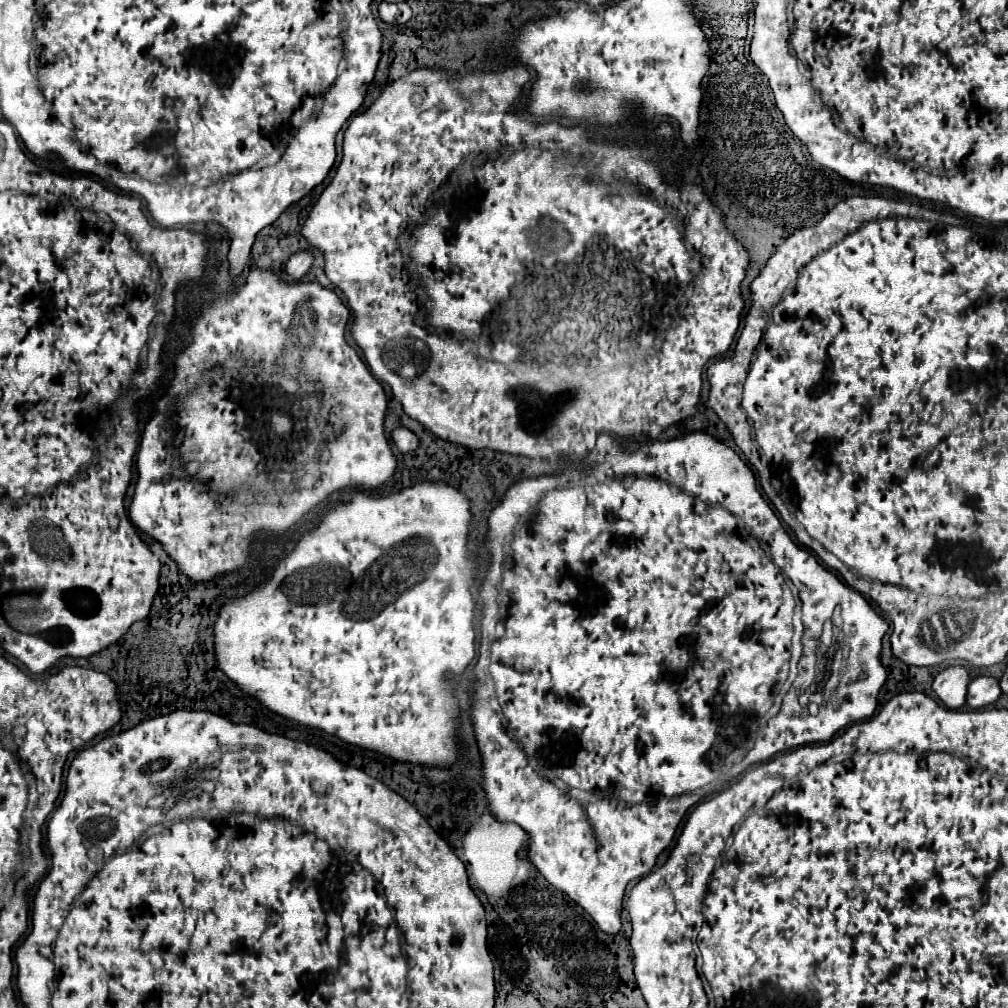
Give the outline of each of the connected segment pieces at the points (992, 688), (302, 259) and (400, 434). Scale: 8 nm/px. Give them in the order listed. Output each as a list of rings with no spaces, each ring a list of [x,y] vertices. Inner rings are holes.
[[[980,675],[970,683],[966,703],[972,709],[980,709],[980,707],[986,707],[986,705],[994,703],[1000,695],[1002,695],[1002,689],[998,685],[998,679],[988,677],[988,675]]]
[[[296,253],[288,259],[286,263],[286,273],[292,277],[292,279],[302,279],[304,273],[310,269],[312,265],[312,255],[310,253]]]
[[[396,427],[396,429],[392,431],[392,441],[394,441],[394,445],[396,445],[402,453],[414,451],[414,449],[418,447],[418,437],[416,437],[410,429],[406,429],[406,427]]]

